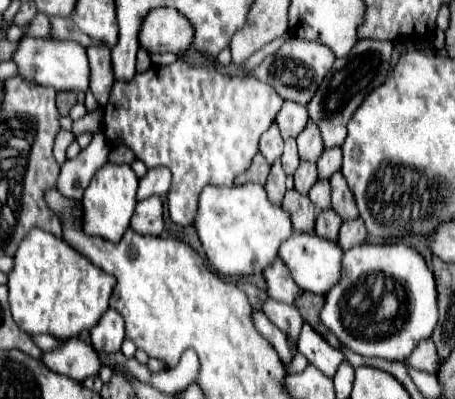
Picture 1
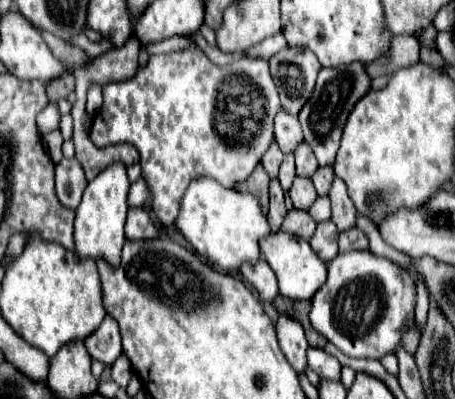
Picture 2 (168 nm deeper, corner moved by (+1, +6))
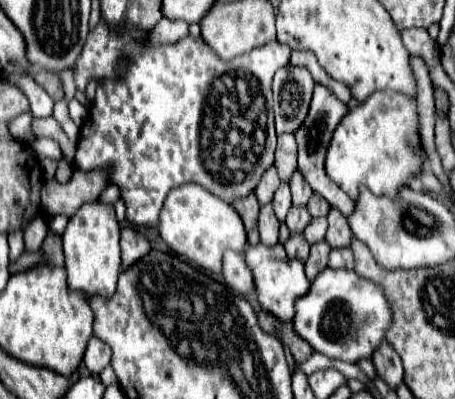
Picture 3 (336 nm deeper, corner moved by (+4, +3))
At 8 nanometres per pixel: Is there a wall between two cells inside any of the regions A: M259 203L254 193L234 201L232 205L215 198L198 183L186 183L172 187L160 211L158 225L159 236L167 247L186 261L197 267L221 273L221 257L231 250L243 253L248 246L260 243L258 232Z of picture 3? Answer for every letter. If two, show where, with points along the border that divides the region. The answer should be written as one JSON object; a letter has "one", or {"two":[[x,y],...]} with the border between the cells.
{"A":{"two":[[231,205],[242,221],[248,245]]}}

